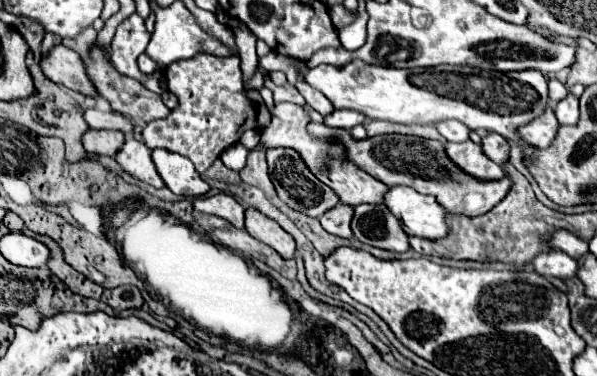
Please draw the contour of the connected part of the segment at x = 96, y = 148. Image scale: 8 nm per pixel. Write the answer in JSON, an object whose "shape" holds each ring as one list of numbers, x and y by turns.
{"shape":[[89,128,83,138,83,148,89,154,107,154,107,156,115,156,115,152,123,146,125,142,125,134,119,130,93,130]]}

